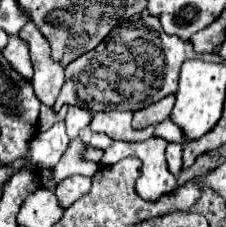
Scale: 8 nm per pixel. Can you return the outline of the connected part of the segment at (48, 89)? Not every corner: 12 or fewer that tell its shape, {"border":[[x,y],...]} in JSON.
{"border":[[35,24],[19,34],[29,46],[35,96],[53,106],[65,82],[63,66],[51,62],[49,44]]}

